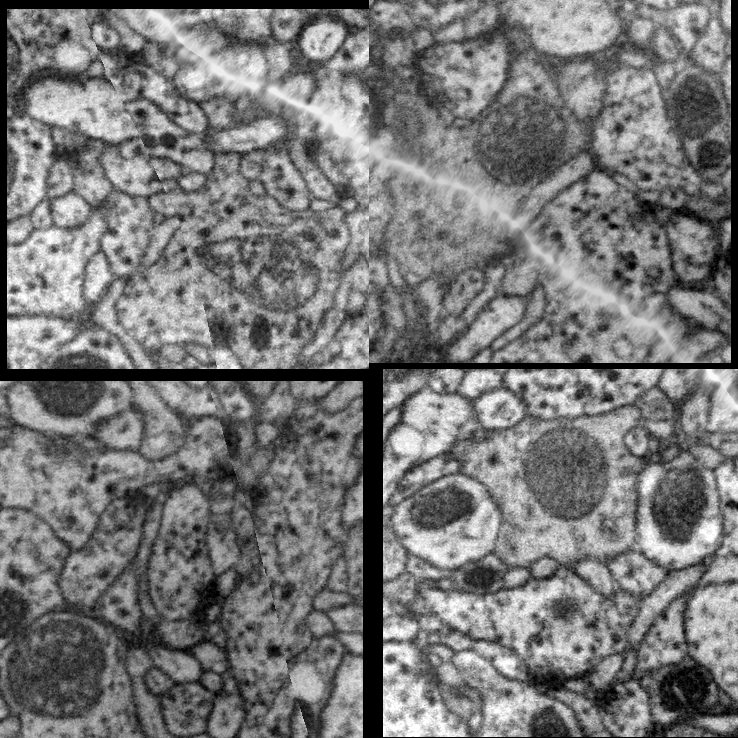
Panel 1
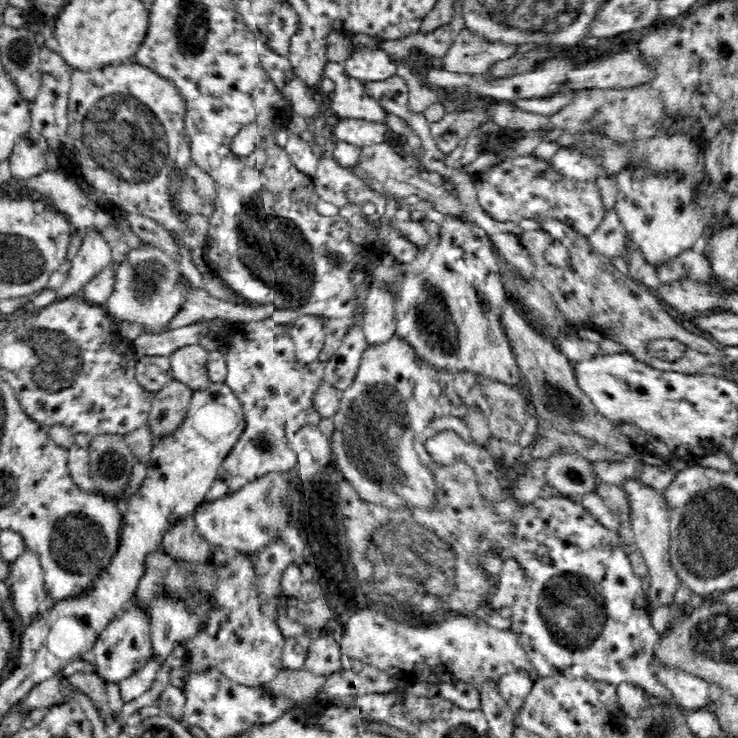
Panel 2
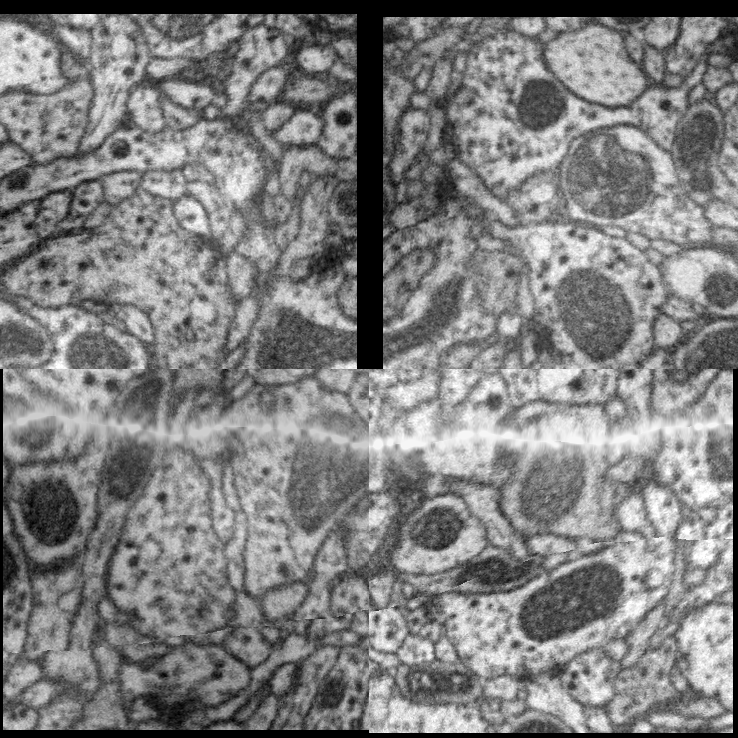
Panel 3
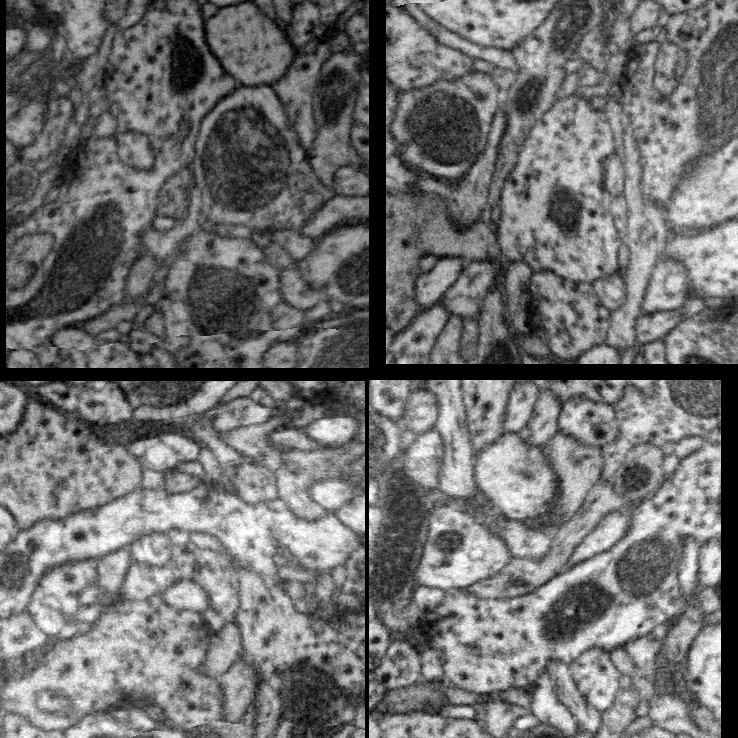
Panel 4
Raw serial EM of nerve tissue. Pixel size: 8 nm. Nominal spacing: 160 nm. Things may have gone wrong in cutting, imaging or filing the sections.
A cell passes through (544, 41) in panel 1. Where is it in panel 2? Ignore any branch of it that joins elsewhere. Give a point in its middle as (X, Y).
(98, 28)

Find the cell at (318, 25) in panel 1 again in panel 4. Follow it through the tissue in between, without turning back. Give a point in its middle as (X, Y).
(333, 430)

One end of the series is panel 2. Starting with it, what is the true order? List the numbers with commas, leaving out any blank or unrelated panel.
2, 4, 3, 1

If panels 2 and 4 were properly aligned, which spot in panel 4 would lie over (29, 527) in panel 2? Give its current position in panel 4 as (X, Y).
(700, 547)

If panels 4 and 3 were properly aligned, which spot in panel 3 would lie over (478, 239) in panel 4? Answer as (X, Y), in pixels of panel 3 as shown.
(62, 635)

